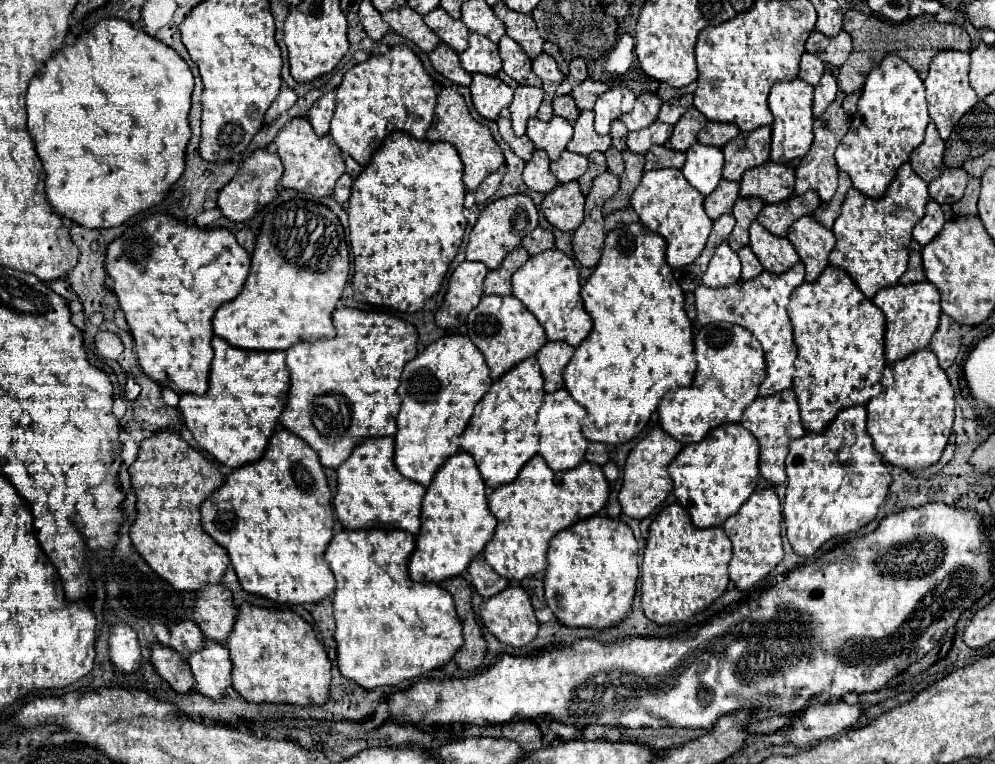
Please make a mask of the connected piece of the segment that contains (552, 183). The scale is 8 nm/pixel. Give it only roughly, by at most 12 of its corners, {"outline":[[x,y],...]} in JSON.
{"outline":[[545,150],[523,170],[527,188],[547,194],[559,184]]}

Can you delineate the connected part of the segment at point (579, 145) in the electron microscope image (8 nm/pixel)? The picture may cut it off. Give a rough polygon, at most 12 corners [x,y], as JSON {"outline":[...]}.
{"outline":[[583,110],[573,124],[569,152],[589,156],[611,146],[611,136],[593,130],[593,112]]}

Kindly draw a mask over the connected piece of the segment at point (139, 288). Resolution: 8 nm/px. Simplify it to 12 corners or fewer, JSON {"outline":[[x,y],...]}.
{"outline":[[143,218],[105,270],[139,366],[205,394],[211,318],[251,256],[227,228]]}

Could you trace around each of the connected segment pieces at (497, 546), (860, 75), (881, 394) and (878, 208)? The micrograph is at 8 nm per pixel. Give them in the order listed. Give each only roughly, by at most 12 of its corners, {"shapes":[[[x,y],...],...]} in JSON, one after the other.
{"shapes":[[[533,456],[489,496],[483,550],[507,580],[545,572],[549,540],[605,506],[601,466]],[[845,12],[853,40],[839,68],[845,94],[859,90],[887,54],[925,80],[939,50],[969,50],[965,28],[931,14],[895,24]],[[929,348],[863,388],[885,462],[941,458],[955,396]],[[909,162],[881,198],[851,188],[829,264],[869,300],[907,268],[927,182]]]}

